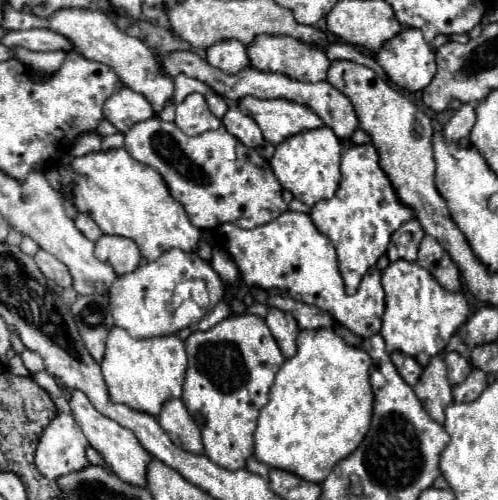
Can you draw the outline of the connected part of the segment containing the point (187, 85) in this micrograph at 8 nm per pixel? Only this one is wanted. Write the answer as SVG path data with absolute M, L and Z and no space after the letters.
M179 74L177 78L173 78L173 84L175 84L175 92L173 92L173 102L183 102L183 98L185 96L189 96L189 94L193 94L193 92L199 92L199 94L207 94L207 86L203 84L203 82L199 82L199 80L193 80L193 78L189 78L189 76L185 76L185 74Z

